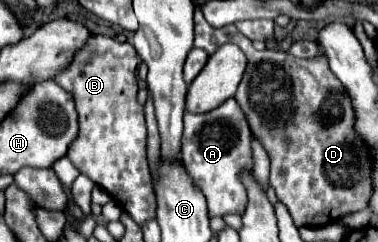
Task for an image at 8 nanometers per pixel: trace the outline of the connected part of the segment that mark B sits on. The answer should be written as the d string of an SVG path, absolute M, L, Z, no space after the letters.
M90 35L74 53L72 63L54 75L54 81L74 97L78 111L80 131L68 147L68 159L142 225L156 217L156 197L146 157L144 109L136 101L138 63L138 53L128 41L120 43L106 35Z

